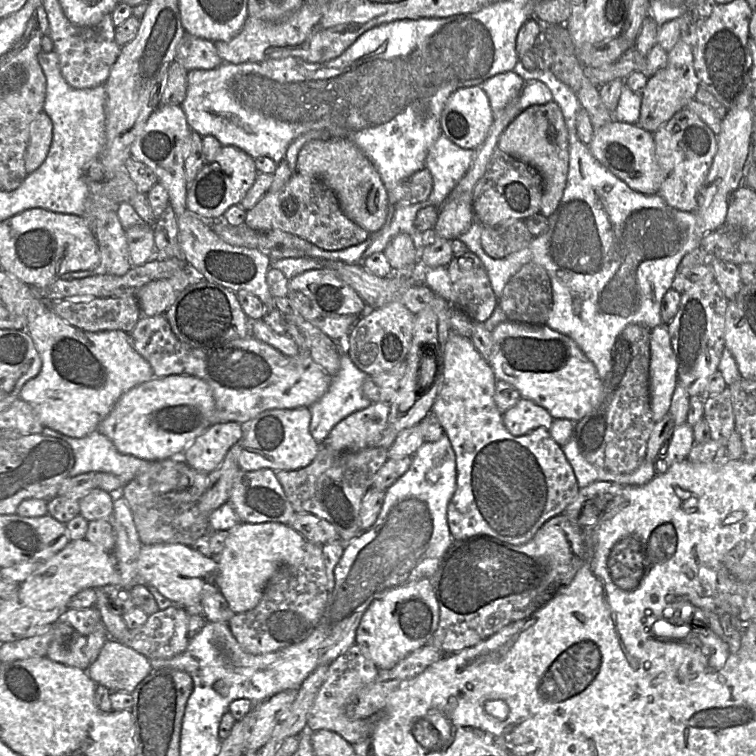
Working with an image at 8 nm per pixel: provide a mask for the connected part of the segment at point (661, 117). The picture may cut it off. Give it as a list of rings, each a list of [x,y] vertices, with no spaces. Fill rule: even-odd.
[[[680,39],[668,52],[666,66],[649,77],[642,93],[640,118],[637,124],[649,132],[655,132],[695,98],[698,87],[693,48]]]

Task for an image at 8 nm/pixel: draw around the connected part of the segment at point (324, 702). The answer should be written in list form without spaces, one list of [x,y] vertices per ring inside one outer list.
[[[356,643],[340,654],[330,665],[327,676],[321,685],[314,703],[308,712],[307,728],[311,732],[329,730],[342,736],[351,745],[371,737],[375,730],[374,718],[349,719],[346,706],[353,696],[378,675],[377,666],[361,651]]]

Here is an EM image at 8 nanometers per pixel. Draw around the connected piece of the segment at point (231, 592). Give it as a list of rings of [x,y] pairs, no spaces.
[[[240,522],[228,530],[224,549],[216,558],[216,586],[230,609],[243,613],[255,608],[265,586],[282,565],[295,565],[304,557],[307,540],[291,526],[278,522],[251,524]]]

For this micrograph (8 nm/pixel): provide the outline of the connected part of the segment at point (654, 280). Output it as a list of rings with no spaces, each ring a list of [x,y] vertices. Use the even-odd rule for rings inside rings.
[[[570,129],[570,132],[566,187],[558,207],[548,217],[548,227],[543,234],[535,236],[527,247],[501,259],[490,257],[482,248],[483,225],[477,220],[458,239],[482,261],[497,297],[497,306],[490,318],[483,323],[487,330],[492,331],[508,320],[498,307],[498,299],[510,278],[525,264],[538,264],[546,270],[553,291],[553,306],[545,324],[572,338],[594,364],[603,382],[610,371],[612,347],[627,325],[642,324],[652,330],[663,324],[660,314],[662,299],[672,288],[683,257],[699,246],[703,235],[697,228],[693,212],[680,211],[669,206],[658,194],[646,195],[631,189],[592,155],[589,147],[578,138],[577,130]]]

